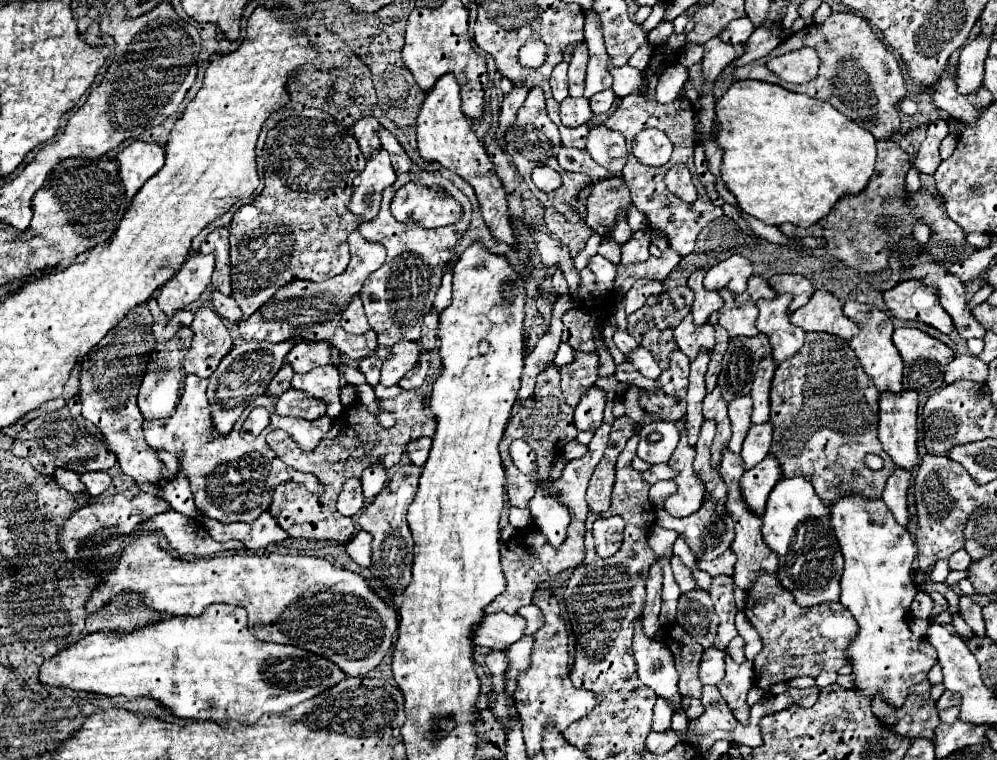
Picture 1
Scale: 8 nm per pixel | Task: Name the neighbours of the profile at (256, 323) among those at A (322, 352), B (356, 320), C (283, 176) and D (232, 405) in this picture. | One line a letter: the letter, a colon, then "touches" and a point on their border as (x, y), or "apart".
A: touches (318, 340)
B: touches (340, 322)
C: touches (308, 279)
D: touches (271, 341)

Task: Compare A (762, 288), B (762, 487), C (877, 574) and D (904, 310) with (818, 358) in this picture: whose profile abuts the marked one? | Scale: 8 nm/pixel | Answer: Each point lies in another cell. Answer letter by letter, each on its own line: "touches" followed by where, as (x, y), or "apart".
A: apart
B: touches (778, 461)
C: touches (862, 494)
D: apart

